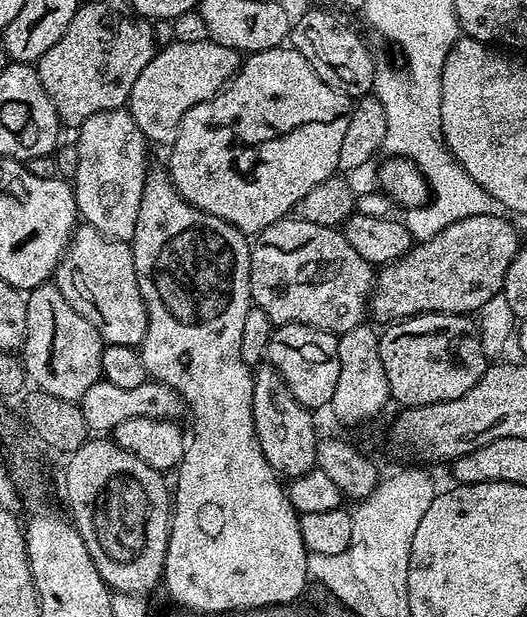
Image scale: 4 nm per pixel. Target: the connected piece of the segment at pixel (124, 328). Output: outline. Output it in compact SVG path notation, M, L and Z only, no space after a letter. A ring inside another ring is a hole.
M79 224L70 236L70 244L66 246L66 254L55 269L52 281L60 295L96 327L106 345L141 346L148 315L136 283L136 267L127 242L113 241L96 231L96 227Z

